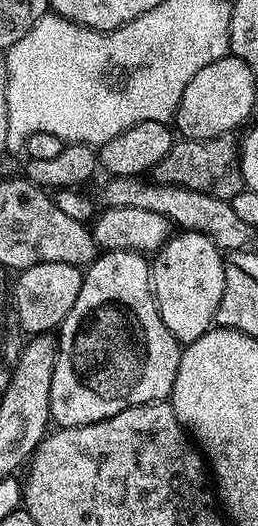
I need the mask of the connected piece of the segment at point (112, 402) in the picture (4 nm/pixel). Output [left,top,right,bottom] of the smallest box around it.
[51,249,178,427]

